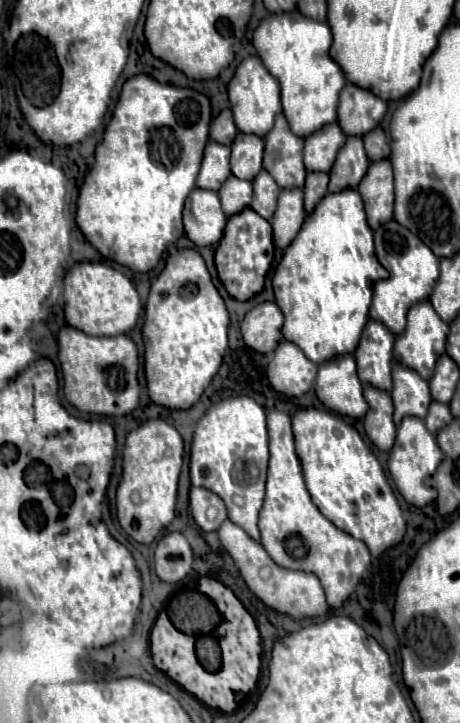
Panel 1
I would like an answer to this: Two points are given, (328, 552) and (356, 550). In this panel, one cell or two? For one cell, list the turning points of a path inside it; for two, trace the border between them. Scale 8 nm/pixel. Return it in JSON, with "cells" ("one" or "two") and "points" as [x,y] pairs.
{"cells":"one","points":[[348,542]]}

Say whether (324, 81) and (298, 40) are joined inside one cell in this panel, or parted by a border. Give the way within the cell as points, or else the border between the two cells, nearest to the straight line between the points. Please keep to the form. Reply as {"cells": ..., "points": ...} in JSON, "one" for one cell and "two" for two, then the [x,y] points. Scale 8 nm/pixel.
{"cells":"one","points":[[307,55]]}

